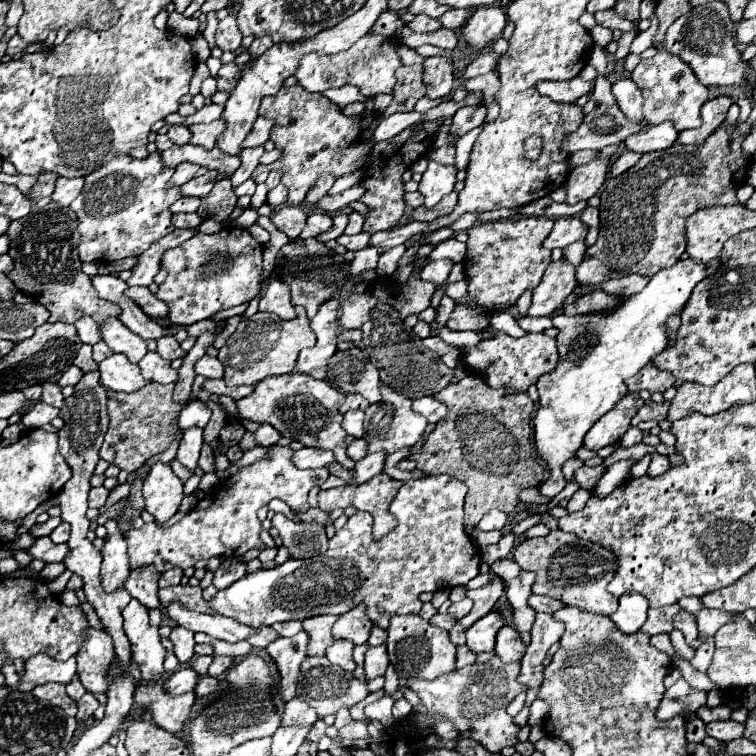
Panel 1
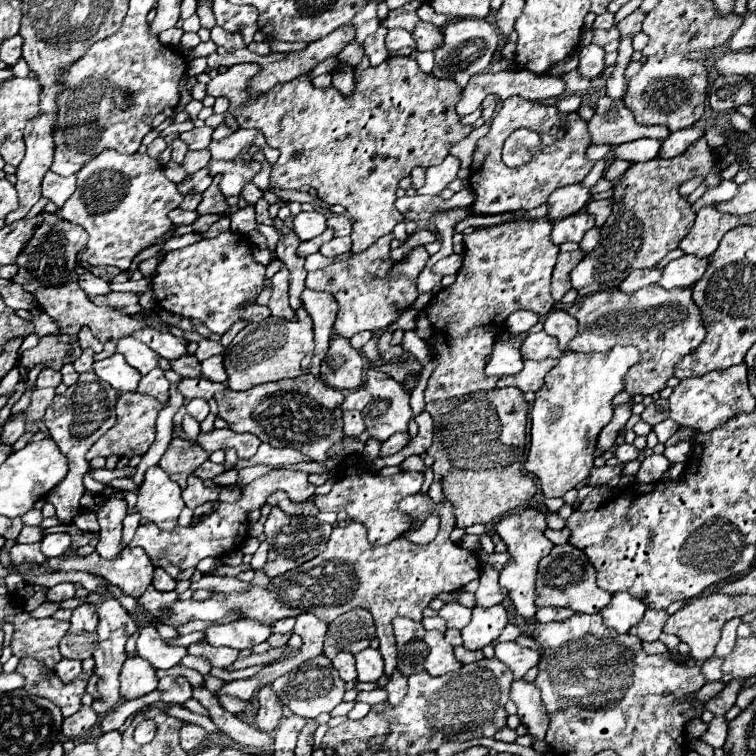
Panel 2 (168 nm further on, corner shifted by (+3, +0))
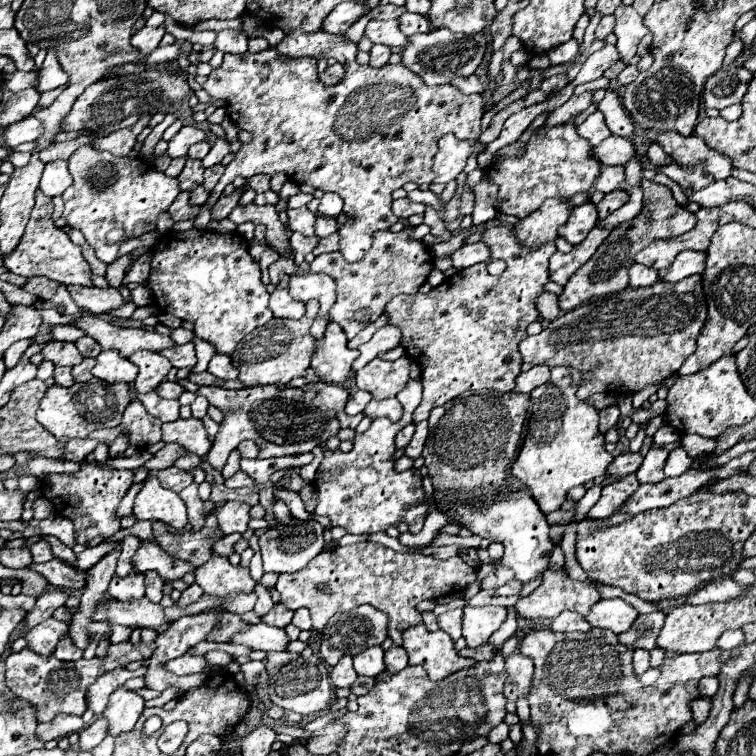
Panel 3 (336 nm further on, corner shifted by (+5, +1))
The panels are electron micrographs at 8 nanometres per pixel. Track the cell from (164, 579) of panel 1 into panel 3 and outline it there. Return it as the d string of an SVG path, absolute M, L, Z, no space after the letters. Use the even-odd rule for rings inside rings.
M145 572L145 596L153 602L159 602L163 596L163 580L157 572Z

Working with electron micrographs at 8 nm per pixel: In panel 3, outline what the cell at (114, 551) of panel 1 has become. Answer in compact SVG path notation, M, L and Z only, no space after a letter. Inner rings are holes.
M85 458L81 462L81 470L75 474L49 474L45 482L39 482L39 494L53 502L59 516L65 516L73 522L77 544L85 544L95 536L111 538L121 530L121 524L115 518L115 508L131 488L133 474L133 470L107 468L99 466L93 458Z

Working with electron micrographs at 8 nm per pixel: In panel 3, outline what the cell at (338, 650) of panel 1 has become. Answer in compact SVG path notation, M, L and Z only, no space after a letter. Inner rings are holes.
M343 656L339 660L339 664L331 668L329 676L331 676L331 682L333 682L335 688L351 688L351 684L357 678L357 672L353 668L353 658L351 656Z

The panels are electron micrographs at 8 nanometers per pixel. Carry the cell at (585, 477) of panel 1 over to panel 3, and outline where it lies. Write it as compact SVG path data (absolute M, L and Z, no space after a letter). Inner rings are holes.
M627 450L627 452L619 454L619 456L613 460L613 464L607 468L607 474L609 474L609 476L635 474L637 468L641 466L641 462L643 462L641 452L631 452L631 450Z

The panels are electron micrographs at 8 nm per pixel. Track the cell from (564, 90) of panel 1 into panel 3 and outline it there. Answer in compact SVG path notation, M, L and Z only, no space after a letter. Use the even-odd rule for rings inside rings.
M473 74L473 76L467 76L467 78L453 78L451 84L455 88L459 88L463 94L473 94L473 92L483 92L483 82Z

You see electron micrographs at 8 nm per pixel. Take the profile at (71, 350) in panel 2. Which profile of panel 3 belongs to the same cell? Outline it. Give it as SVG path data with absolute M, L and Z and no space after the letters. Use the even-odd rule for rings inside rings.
M49 342L41 350L45 360L51 360L55 366L77 366L83 362L83 356L71 342Z

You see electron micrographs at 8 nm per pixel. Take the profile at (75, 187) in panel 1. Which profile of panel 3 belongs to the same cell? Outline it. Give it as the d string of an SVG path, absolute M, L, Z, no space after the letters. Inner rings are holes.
M53 160L45 166L43 178L41 178L41 192L47 196L61 196L65 188L71 186L71 174L67 172L67 162L63 160Z

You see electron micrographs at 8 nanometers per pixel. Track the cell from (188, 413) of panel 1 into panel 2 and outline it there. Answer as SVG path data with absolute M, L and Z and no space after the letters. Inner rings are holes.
M191 399L185 409L187 409L187 413L189 413L193 419L197 419L199 423L209 415L209 405L207 405L205 399Z

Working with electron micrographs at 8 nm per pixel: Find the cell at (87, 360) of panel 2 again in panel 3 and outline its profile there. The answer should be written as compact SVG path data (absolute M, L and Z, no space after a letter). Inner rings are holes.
M85 358L79 366L73 368L73 380L75 382L89 382L93 378L93 374L91 374L93 366L95 366L95 360L93 358Z

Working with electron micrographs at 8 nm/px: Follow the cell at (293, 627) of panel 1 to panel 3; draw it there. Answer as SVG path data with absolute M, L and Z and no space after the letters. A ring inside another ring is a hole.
M275 604L261 620L269 626L277 626L277 628L285 628L293 618L293 612L289 608L285 608L283 604Z

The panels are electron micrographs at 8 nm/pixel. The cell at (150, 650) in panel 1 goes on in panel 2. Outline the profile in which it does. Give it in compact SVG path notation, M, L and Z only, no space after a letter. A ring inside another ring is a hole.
M133 653L127 655L119 681L121 681L121 695L125 699L135 699L157 689L159 677L157 677L157 669L147 659Z

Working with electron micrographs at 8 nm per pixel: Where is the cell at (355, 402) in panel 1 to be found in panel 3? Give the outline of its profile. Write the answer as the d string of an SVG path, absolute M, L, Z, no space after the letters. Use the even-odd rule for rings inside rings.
M359 390L359 392L355 392L355 394L349 398L349 402L347 402L347 406L345 406L345 412L347 412L347 414L361 414L363 408L369 404L369 400L371 400L371 394Z

